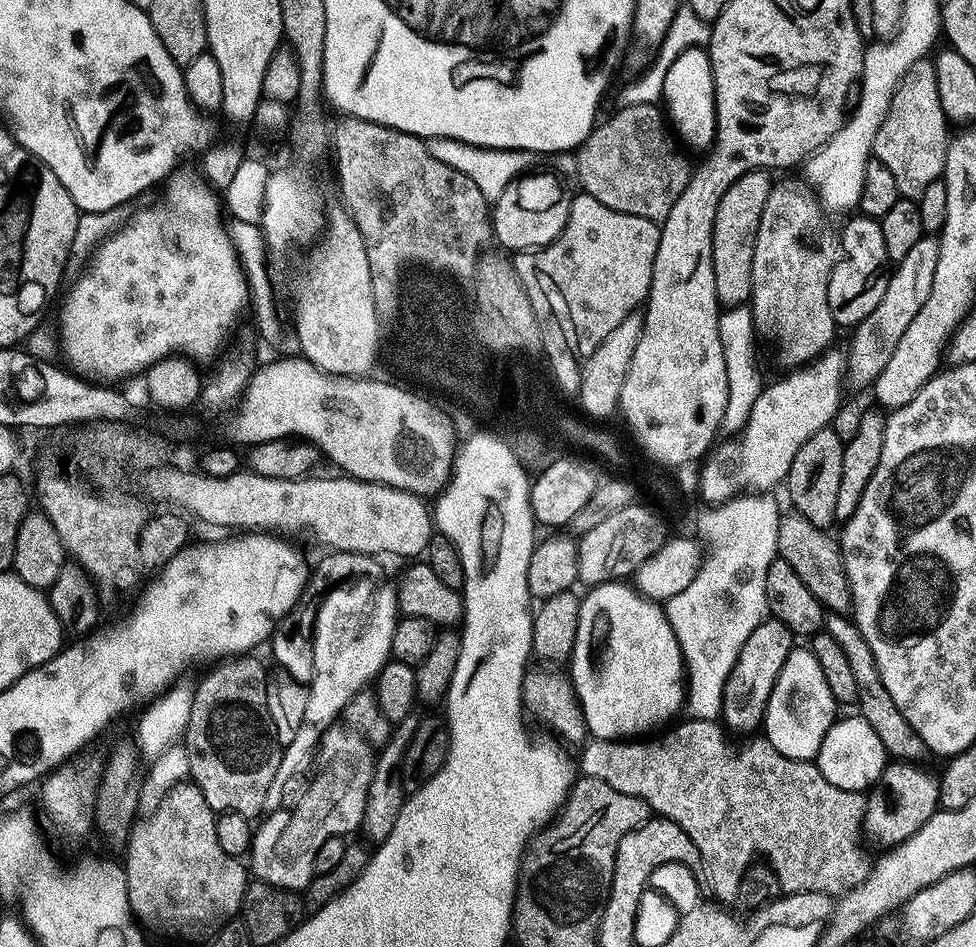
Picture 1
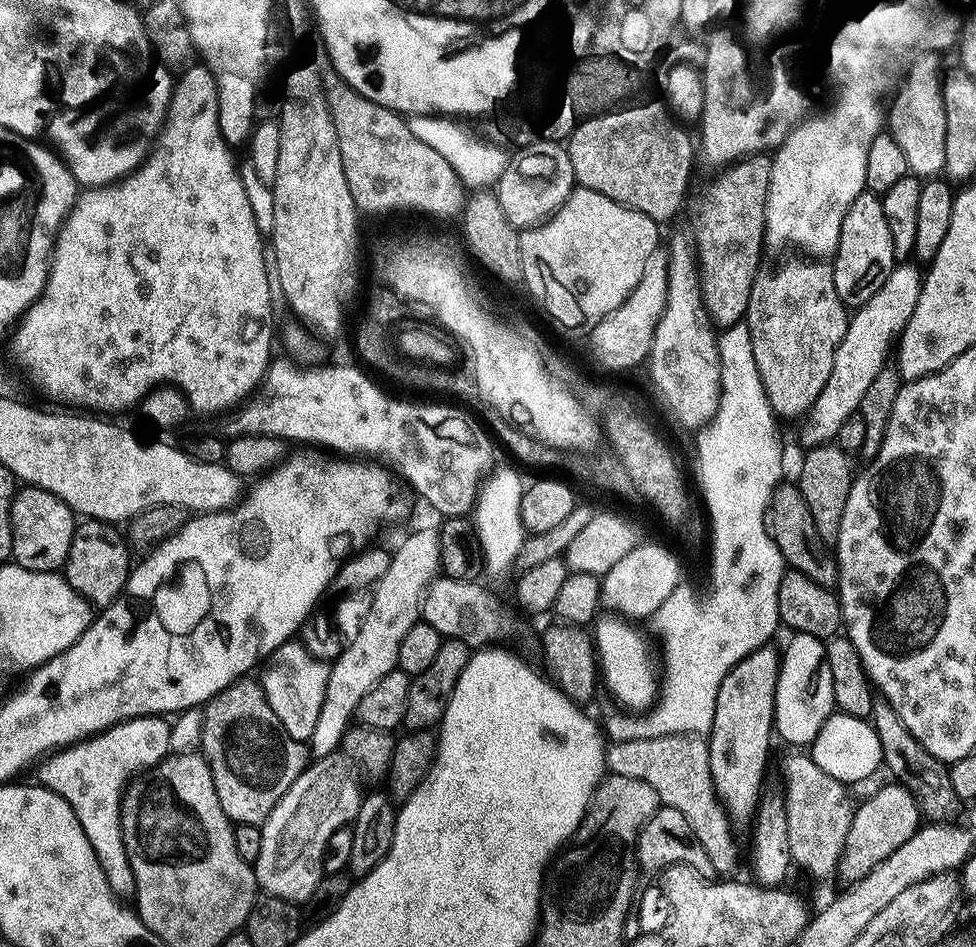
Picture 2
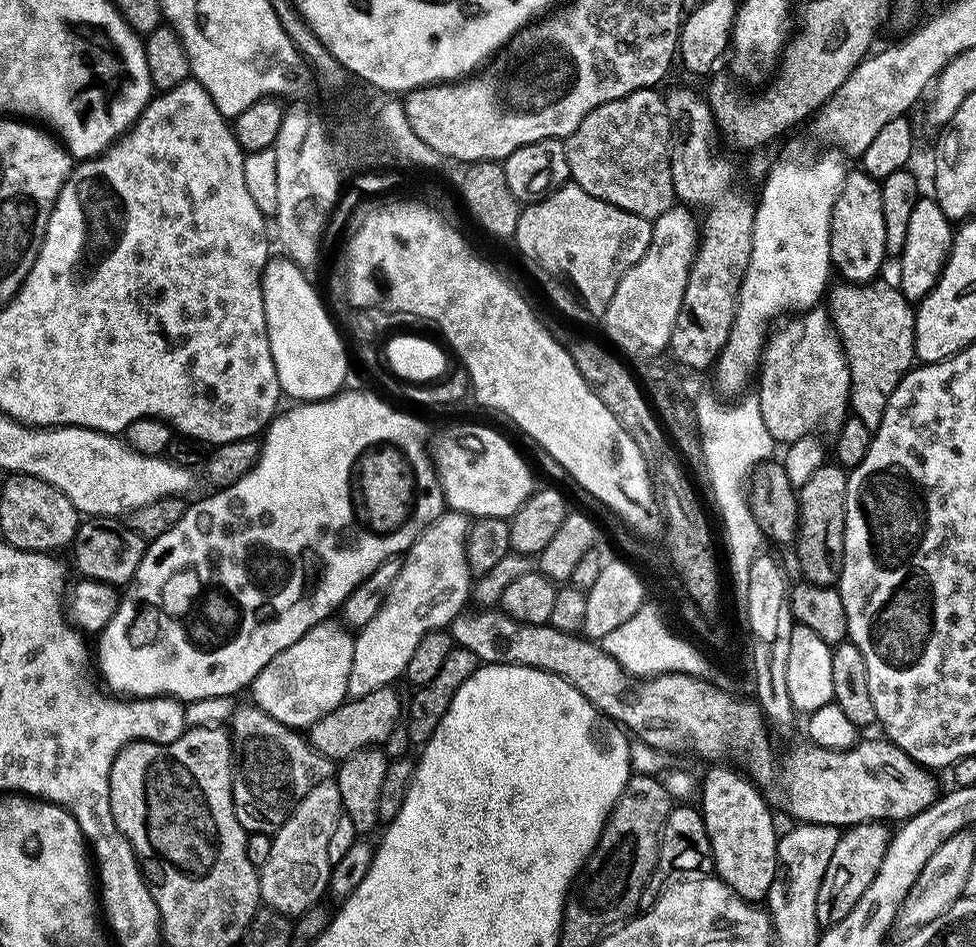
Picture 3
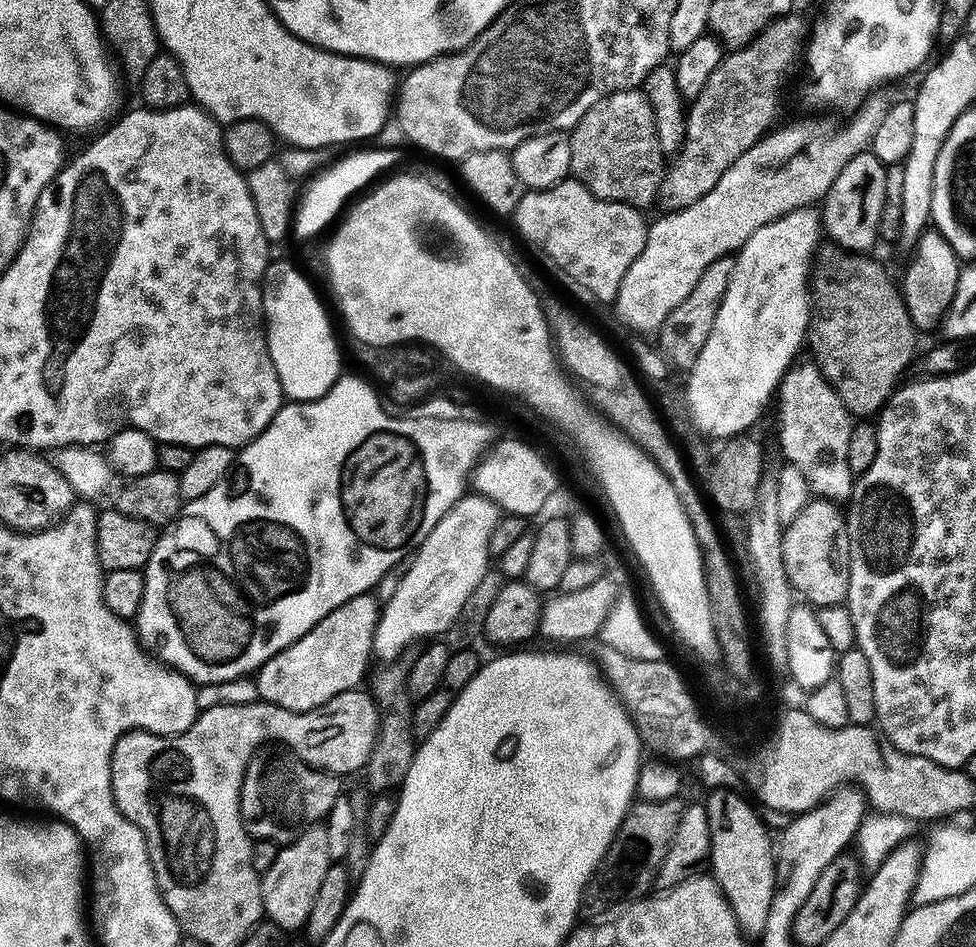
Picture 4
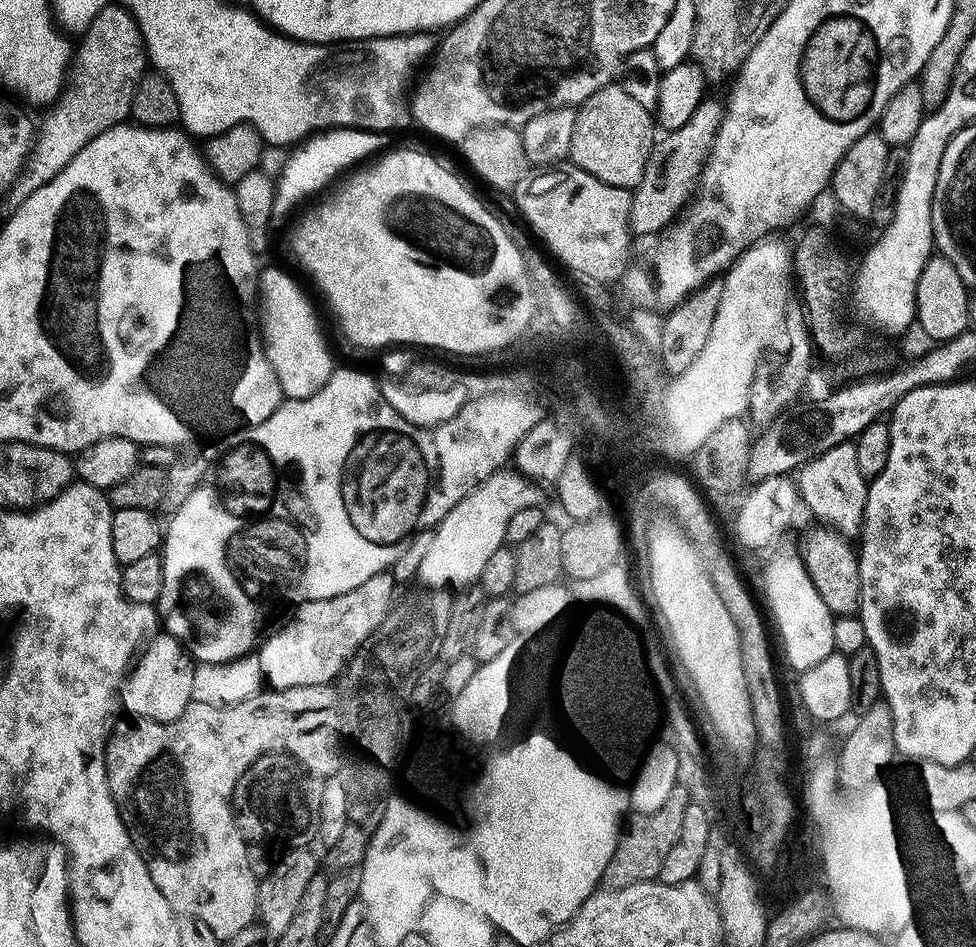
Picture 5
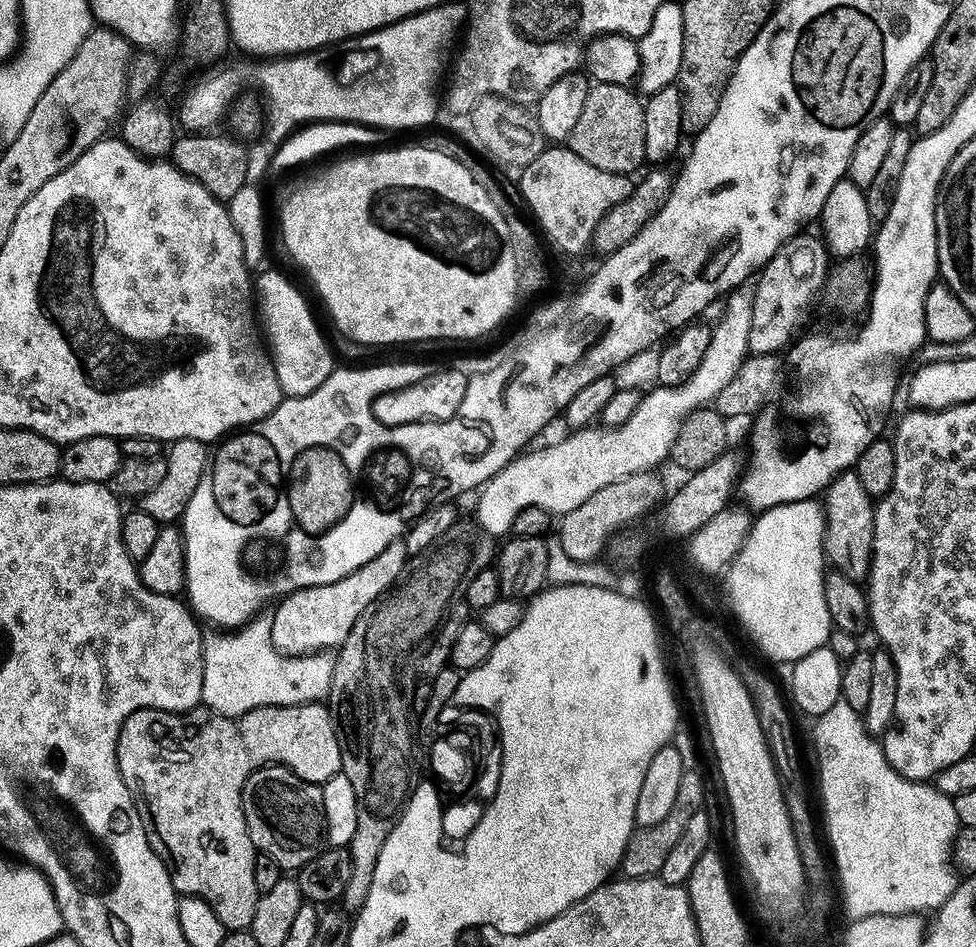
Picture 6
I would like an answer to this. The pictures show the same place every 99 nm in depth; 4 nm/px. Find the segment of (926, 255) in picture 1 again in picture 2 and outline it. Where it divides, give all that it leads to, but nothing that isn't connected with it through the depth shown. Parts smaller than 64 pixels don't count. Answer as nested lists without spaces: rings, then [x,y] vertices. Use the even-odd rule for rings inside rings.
[[[912,262],[897,263],[884,285],[874,294],[874,298],[870,298],[870,302],[851,313],[846,334],[834,354],[830,378],[805,419],[807,422],[800,434],[803,449],[809,450],[831,443],[838,436],[844,422],[859,411],[862,398],[866,396],[866,391],[870,390],[874,378],[877,378],[879,372],[889,363],[894,341],[906,326],[906,322],[910,322],[914,306],[918,306],[921,283],[921,271],[917,271]]]

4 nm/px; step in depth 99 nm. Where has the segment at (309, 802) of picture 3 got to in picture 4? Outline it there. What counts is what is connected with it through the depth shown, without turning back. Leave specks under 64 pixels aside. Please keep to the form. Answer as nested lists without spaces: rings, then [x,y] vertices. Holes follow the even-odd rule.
[[[313,826],[303,832],[291,844],[283,845],[276,853],[274,865],[261,877],[260,893],[263,896],[264,916],[269,923],[274,924],[281,931],[299,931],[308,920],[310,907],[314,904],[318,889],[326,876],[326,870],[331,868],[332,859],[329,854],[329,839],[326,838],[325,827]]]

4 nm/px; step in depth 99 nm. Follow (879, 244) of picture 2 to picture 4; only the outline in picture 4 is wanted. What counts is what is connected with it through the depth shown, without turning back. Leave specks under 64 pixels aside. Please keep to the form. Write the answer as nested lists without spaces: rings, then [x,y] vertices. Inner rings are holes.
[[[871,150],[854,154],[838,178],[830,182],[830,190],[824,196],[819,217],[827,239],[850,252],[871,253],[880,240],[882,206],[886,202],[886,174],[888,169]]]

